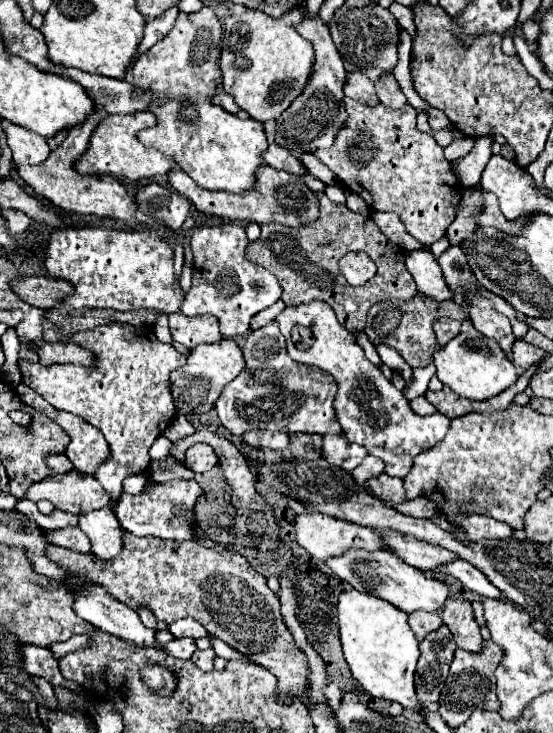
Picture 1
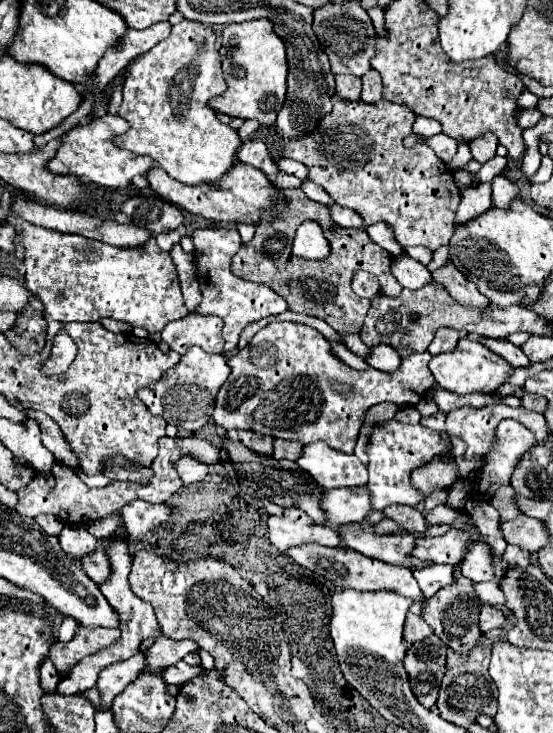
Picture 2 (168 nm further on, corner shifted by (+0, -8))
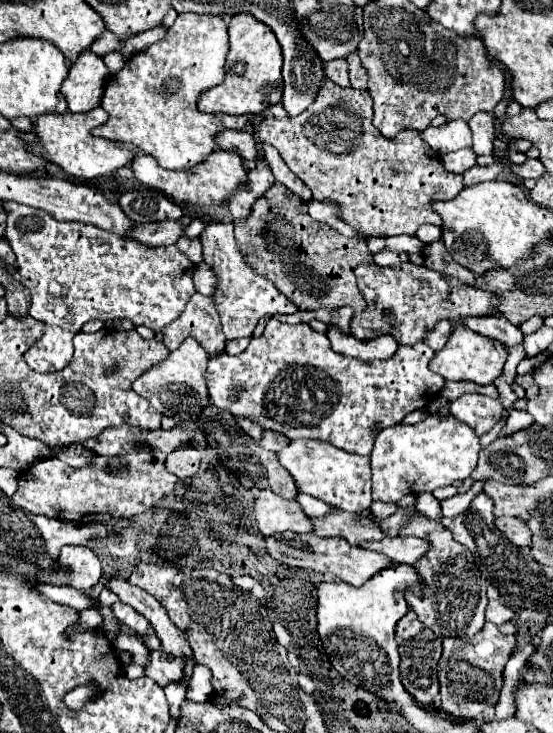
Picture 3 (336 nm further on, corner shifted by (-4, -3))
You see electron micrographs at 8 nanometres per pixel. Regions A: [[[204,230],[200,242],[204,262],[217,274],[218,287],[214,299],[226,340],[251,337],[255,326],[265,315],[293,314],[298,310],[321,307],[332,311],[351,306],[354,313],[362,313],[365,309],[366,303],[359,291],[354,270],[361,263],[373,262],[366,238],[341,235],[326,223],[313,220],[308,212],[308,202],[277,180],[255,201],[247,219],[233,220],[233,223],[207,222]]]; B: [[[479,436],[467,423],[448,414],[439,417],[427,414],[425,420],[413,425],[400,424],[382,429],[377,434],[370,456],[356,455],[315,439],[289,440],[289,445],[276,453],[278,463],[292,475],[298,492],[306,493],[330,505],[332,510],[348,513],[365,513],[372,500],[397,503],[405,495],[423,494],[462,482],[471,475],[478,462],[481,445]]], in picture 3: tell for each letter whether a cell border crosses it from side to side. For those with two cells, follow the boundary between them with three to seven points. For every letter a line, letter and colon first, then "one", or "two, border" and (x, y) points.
A: two, border (233, 223), (233, 235), (244, 260), (256, 272), (268, 278), (298, 309)
B: two, border (370, 456), (369, 485), (371, 487), (372, 499)

